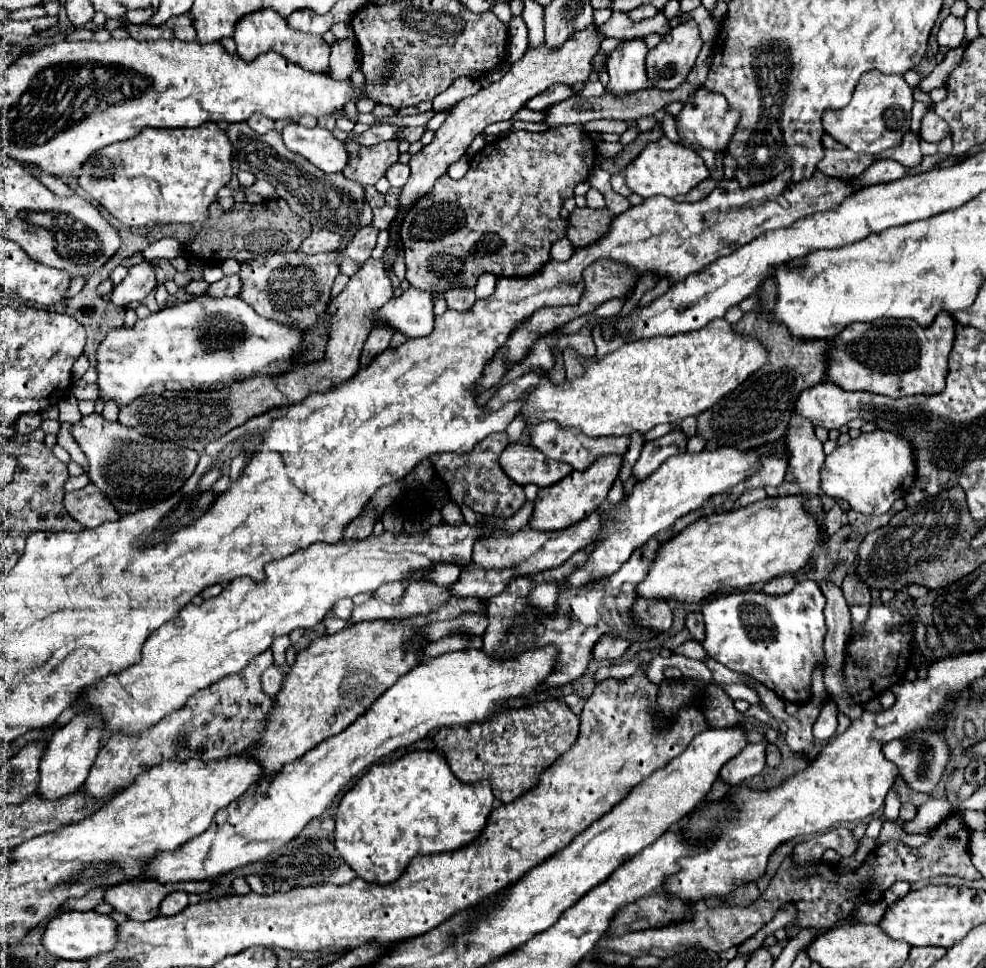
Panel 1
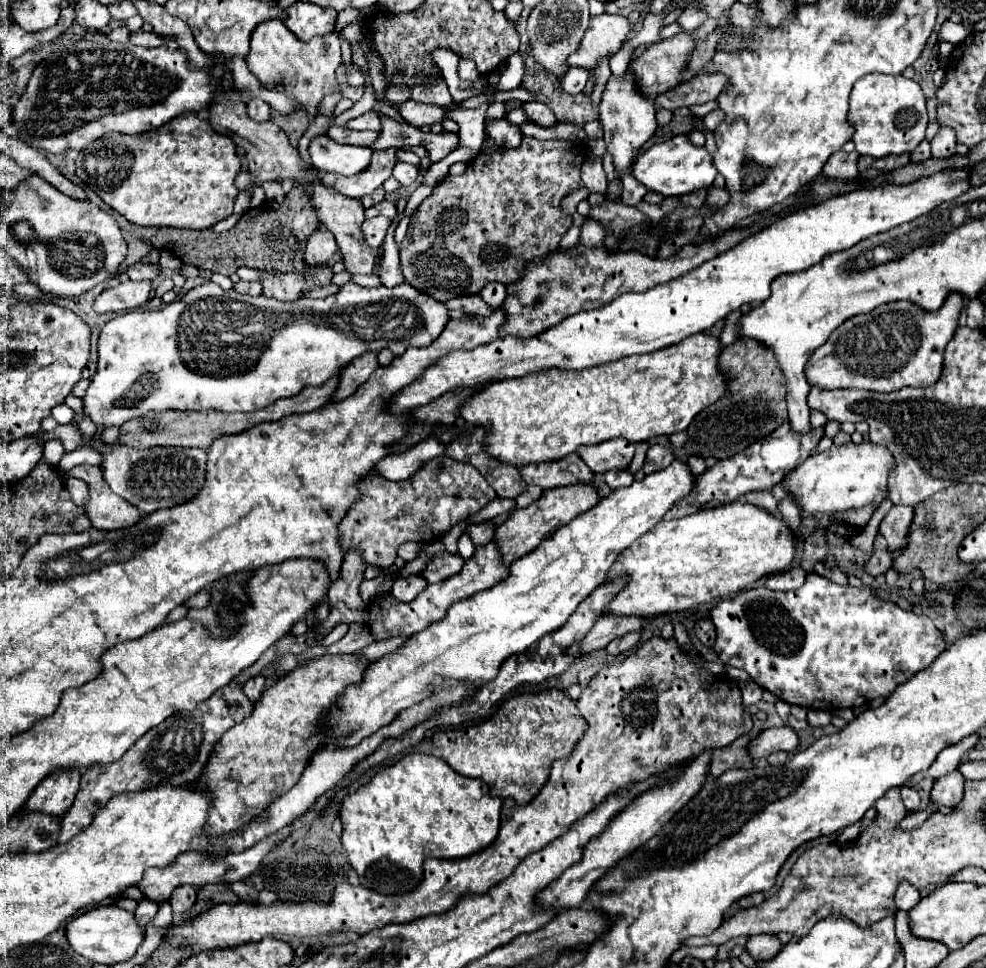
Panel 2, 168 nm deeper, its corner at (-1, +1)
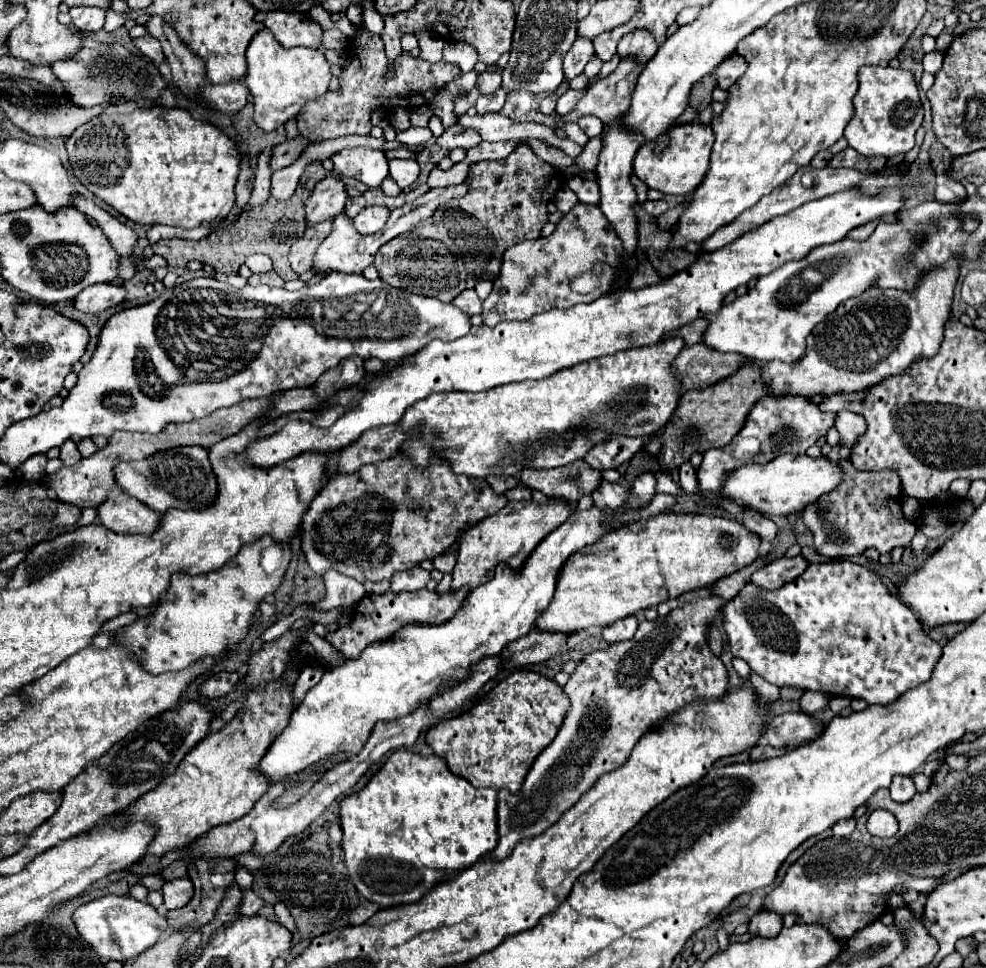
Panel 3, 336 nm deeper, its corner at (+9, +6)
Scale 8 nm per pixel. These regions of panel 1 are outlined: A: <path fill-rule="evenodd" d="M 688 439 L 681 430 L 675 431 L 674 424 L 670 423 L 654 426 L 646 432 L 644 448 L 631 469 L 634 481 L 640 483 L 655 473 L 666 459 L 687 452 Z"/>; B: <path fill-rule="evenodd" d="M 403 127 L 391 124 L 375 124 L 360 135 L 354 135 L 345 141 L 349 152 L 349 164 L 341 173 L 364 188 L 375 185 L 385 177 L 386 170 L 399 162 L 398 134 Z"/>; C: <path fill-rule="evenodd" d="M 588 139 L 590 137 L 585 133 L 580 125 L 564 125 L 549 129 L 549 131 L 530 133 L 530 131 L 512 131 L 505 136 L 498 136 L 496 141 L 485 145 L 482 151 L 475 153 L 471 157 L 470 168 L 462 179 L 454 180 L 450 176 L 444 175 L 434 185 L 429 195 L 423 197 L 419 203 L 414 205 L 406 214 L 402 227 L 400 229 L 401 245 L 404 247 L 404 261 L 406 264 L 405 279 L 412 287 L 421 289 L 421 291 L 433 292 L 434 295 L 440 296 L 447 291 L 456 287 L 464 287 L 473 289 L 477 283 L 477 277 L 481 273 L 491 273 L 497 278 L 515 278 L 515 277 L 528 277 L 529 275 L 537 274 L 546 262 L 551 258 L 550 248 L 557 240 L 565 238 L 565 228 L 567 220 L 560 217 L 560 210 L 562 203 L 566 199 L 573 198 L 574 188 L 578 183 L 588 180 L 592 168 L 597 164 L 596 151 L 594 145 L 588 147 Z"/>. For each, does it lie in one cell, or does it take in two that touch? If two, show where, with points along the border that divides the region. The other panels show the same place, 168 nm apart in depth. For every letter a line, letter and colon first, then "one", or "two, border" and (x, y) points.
A: two, border (673, 430), (659, 437), (645, 442)
B: two, border (350, 138), (362, 145), (375, 144), (391, 138), (396, 140)
C: one

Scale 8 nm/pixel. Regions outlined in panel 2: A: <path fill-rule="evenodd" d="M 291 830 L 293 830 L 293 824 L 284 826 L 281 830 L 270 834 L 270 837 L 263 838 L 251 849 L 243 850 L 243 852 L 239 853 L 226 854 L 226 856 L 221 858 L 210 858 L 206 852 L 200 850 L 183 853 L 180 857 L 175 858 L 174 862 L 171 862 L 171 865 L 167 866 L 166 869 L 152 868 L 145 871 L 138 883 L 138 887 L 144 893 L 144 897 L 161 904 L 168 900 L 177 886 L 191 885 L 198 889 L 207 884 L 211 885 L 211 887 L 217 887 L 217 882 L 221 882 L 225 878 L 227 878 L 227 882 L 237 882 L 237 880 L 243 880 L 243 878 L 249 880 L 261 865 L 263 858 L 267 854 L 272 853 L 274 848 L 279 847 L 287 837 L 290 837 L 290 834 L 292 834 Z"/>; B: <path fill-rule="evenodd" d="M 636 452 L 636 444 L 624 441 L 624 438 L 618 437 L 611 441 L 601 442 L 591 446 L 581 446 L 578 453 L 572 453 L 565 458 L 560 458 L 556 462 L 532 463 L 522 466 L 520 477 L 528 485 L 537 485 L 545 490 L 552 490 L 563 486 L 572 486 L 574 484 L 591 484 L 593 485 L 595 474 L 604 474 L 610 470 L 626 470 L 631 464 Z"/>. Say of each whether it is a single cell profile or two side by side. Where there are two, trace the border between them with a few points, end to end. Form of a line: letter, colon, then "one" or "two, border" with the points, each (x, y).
A: one
B: two, border (578, 452), (578, 456), (594, 474)

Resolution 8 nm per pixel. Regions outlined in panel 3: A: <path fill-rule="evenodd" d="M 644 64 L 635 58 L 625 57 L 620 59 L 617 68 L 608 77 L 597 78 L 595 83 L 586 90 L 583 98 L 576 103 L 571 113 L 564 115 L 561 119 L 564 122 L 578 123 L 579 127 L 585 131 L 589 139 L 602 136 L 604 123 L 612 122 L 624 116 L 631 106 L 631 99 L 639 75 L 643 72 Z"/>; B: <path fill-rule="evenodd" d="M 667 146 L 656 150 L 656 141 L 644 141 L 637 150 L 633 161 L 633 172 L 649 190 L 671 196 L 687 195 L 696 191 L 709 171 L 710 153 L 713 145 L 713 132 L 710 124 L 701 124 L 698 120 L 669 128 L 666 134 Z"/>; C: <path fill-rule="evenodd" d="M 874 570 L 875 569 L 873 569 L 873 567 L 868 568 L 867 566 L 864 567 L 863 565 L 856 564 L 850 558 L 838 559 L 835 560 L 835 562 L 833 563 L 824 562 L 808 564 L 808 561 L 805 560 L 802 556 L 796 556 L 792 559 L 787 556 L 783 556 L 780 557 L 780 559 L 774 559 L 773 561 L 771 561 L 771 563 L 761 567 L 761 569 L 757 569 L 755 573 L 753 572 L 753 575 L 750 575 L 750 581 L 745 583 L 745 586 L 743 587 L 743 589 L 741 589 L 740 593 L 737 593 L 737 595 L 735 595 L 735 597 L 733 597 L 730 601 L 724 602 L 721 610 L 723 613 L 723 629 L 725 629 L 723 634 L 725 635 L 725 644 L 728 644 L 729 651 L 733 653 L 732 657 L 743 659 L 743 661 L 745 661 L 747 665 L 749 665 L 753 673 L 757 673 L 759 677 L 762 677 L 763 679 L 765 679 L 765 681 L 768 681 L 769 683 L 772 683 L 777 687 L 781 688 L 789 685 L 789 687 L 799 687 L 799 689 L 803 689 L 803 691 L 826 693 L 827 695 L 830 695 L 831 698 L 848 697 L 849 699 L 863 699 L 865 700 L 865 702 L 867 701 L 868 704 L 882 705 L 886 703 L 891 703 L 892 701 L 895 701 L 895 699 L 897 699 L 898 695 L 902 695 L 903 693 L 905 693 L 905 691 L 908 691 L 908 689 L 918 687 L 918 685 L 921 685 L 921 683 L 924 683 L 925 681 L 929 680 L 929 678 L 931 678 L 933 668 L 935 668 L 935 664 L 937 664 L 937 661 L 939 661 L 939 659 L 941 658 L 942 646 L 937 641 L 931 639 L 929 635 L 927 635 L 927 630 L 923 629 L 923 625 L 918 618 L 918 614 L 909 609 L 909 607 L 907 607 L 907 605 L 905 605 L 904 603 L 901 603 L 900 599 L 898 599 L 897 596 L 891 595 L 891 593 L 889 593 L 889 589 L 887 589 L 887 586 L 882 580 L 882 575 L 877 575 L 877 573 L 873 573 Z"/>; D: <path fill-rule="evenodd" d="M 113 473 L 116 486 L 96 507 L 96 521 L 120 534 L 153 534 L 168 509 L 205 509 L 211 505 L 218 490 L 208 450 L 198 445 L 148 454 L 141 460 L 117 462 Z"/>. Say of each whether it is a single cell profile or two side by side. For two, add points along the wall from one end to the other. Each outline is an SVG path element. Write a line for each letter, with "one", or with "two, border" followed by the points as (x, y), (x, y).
A: two, border (576, 122), (584, 114), (593, 114), (603, 124)
B: one
C: two, border (808, 564), (798, 576), (779, 588), (766, 589), (749, 581)
D: two, border (115, 486), (118, 486), (160, 516)

